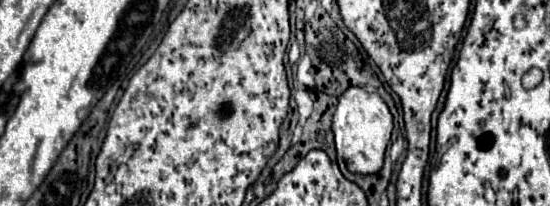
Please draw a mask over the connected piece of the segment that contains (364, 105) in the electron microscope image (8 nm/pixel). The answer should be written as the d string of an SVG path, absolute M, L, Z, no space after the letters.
M351 86L339 96L339 104L333 114L333 134L335 142L341 144L343 148L343 160L349 172L355 174L379 172L383 168L383 156L391 138L391 130L393 116L377 92L367 92L359 86Z

